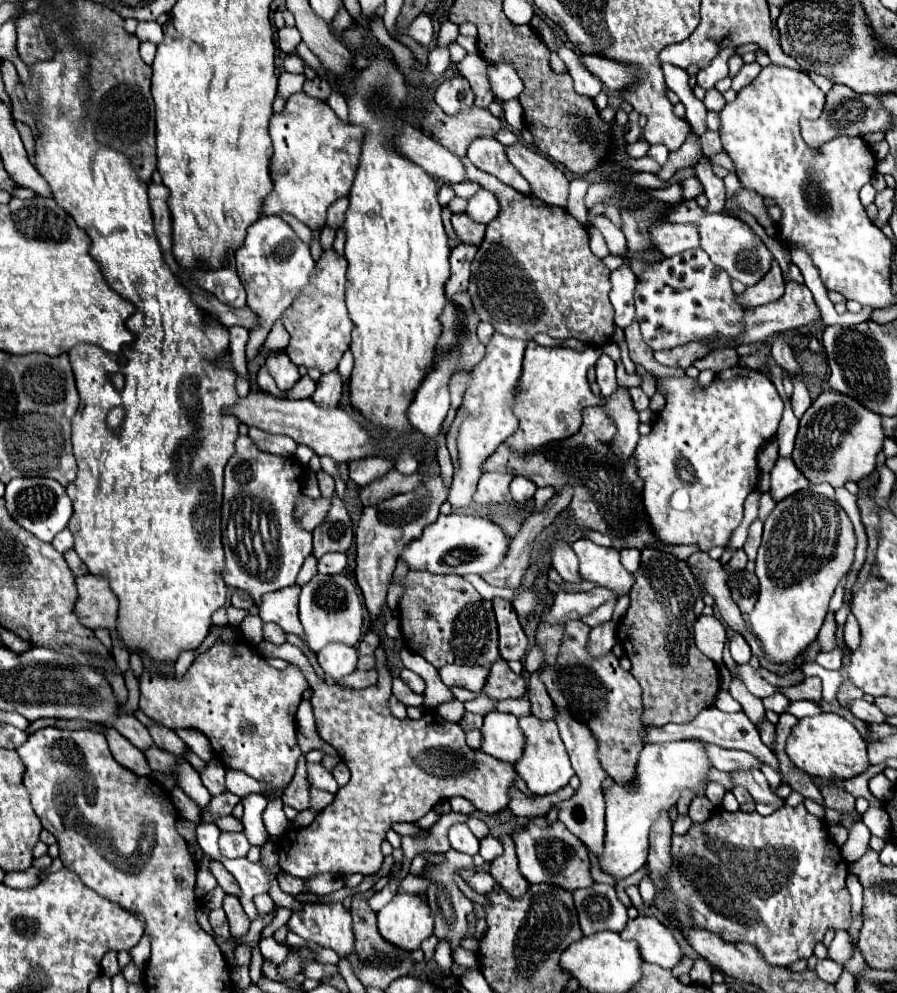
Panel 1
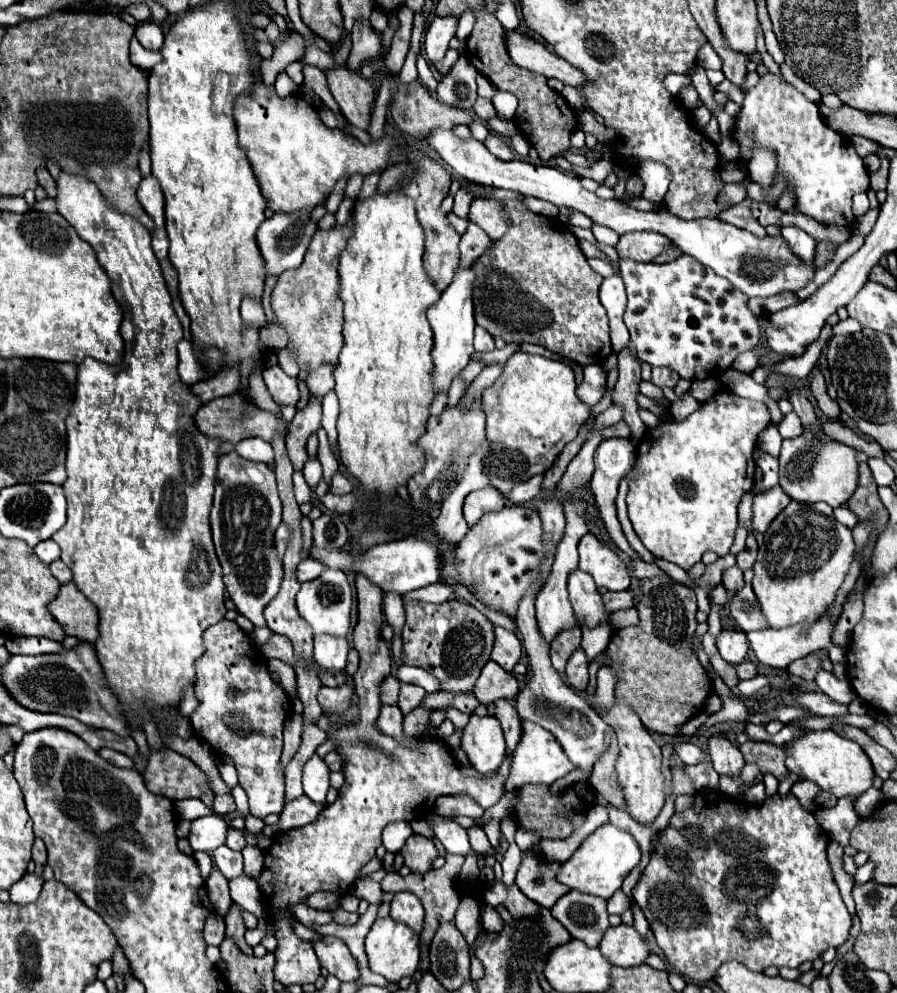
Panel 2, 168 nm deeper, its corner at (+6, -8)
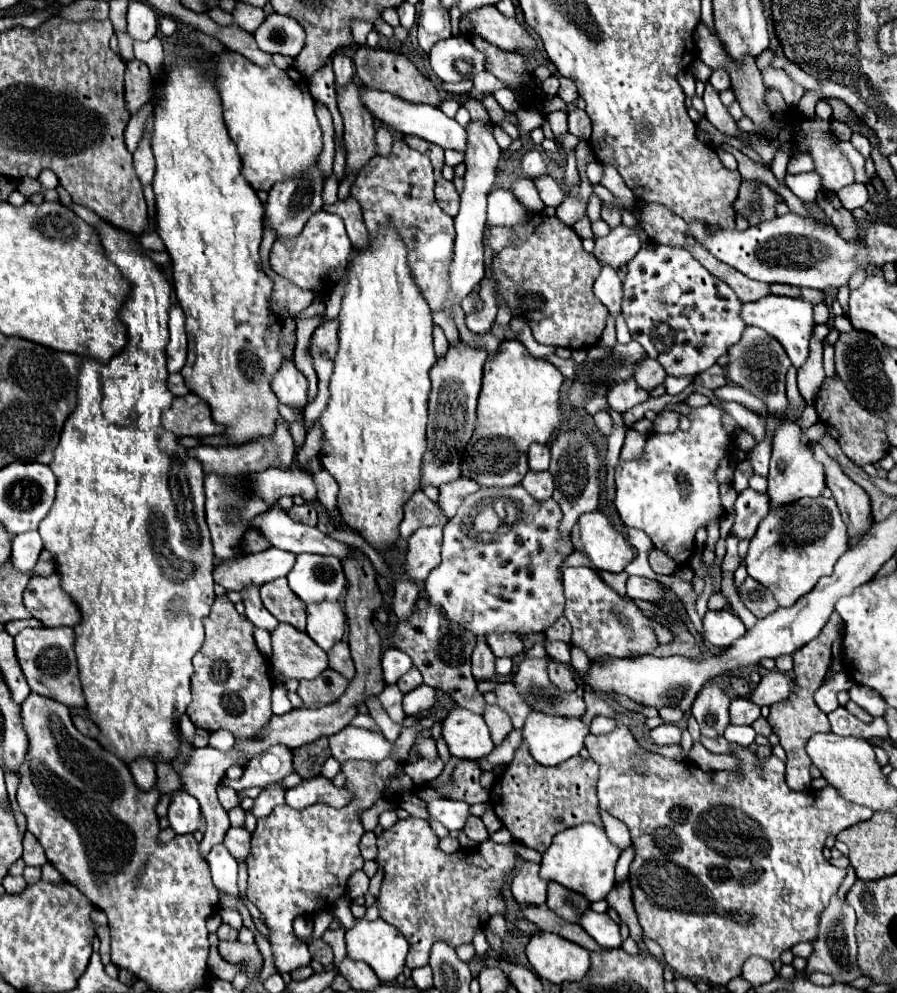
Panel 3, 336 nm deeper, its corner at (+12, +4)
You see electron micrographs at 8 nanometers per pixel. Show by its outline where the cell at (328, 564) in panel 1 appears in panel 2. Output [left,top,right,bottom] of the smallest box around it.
[296,557,326,583]

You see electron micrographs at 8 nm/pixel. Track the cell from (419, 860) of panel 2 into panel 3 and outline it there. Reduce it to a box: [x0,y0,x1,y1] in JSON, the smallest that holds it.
[374,817,518,969]

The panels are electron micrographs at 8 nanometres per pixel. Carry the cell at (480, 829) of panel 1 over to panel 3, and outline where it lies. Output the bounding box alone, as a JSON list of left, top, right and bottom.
[464,815,488,843]

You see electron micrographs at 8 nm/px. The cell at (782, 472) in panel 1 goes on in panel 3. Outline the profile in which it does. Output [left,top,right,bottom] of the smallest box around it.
[730,489,770,539]

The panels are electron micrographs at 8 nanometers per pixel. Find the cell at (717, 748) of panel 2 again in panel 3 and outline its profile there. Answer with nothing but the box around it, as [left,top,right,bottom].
[692,683,730,737]

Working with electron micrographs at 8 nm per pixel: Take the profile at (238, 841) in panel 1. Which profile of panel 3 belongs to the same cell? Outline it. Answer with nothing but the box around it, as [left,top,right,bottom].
[206,843,238,897]

